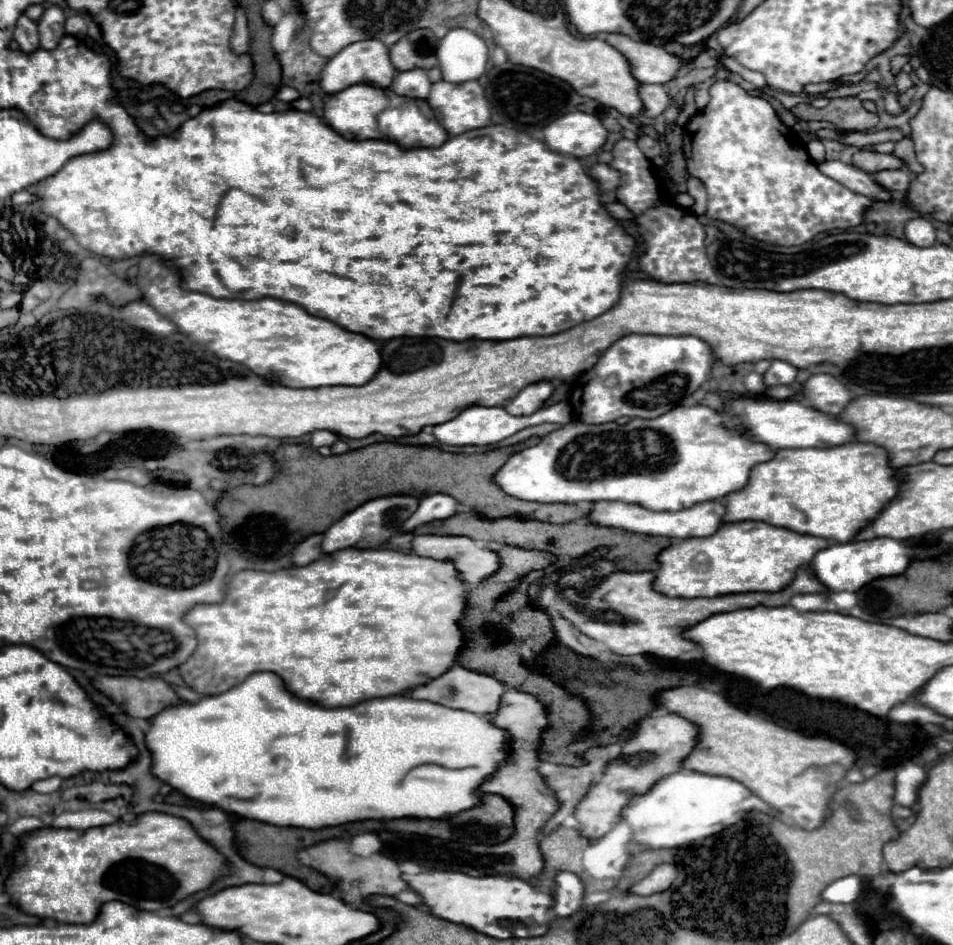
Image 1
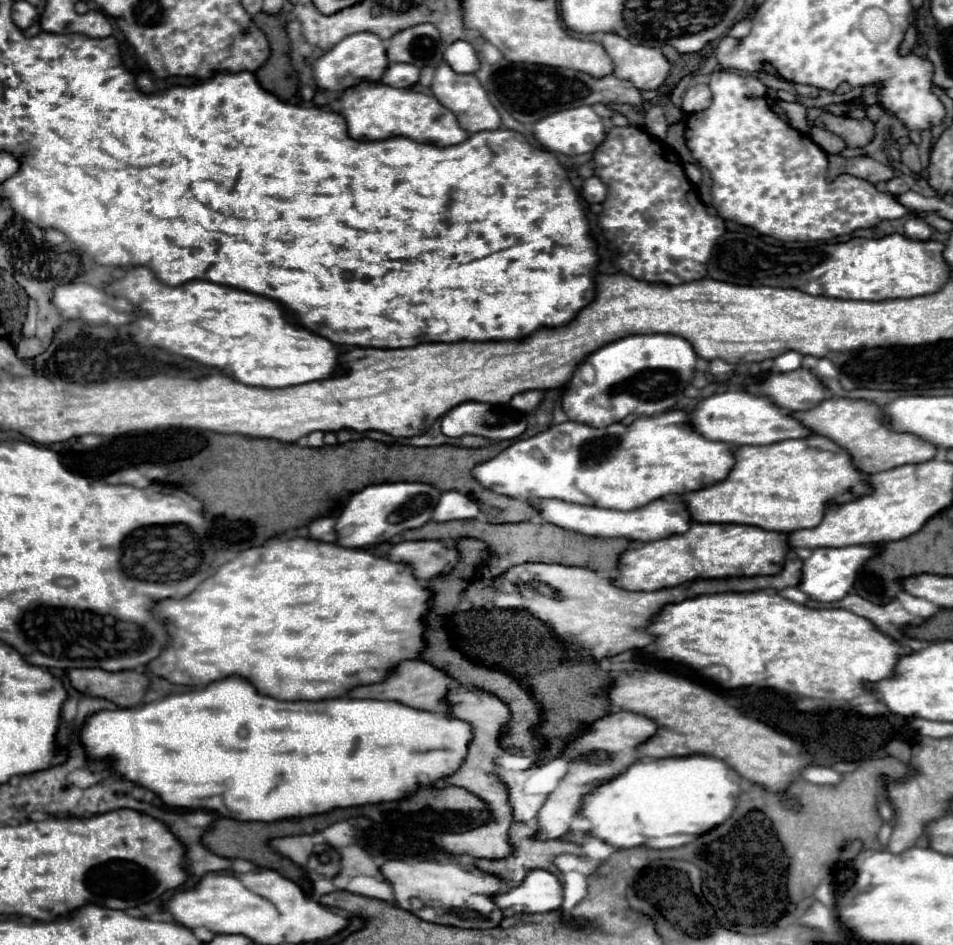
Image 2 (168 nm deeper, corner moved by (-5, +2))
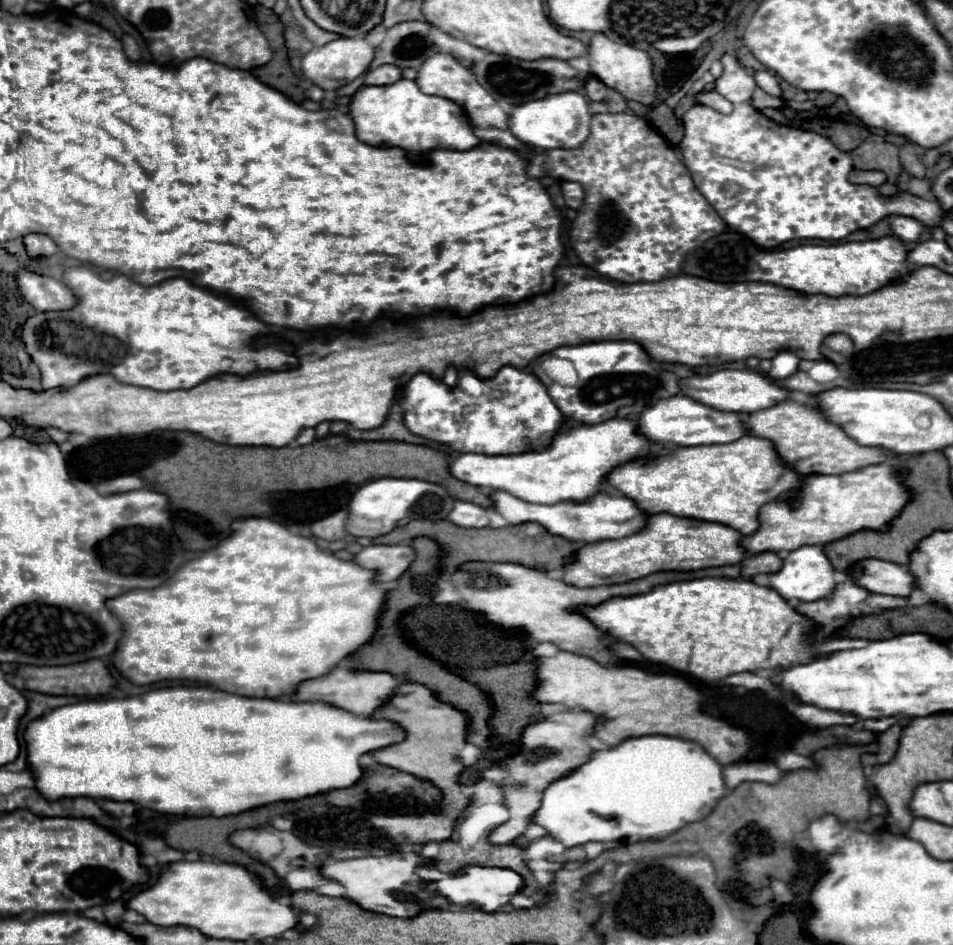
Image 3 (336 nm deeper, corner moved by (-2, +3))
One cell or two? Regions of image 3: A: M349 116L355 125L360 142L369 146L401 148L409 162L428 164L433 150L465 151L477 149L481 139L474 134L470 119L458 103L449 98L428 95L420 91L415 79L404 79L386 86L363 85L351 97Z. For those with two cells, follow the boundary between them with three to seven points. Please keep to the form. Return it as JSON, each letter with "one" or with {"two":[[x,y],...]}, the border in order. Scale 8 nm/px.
{"A":"one"}

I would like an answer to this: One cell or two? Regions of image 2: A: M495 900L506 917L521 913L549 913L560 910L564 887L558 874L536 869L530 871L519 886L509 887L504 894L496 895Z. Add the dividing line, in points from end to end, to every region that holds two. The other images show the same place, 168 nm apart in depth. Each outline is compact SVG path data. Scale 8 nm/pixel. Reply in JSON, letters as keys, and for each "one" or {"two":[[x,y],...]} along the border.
{"A":"one"}

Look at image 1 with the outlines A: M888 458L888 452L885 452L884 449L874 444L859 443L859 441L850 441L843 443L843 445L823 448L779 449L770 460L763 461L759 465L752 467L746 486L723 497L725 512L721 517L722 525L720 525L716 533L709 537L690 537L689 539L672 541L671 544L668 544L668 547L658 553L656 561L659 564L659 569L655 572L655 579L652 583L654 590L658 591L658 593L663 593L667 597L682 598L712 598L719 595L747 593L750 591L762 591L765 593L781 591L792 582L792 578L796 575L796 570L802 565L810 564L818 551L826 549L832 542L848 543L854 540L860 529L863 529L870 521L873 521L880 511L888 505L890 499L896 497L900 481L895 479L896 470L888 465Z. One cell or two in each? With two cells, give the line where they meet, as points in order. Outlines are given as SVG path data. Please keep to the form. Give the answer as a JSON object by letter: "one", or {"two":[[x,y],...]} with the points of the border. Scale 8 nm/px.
{"A":{"two":[[722,524],[761,520],[832,541]]}}

